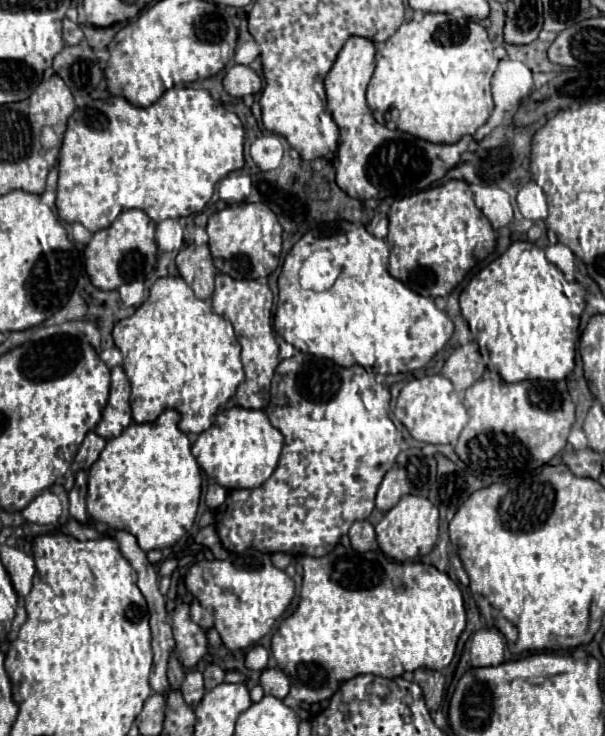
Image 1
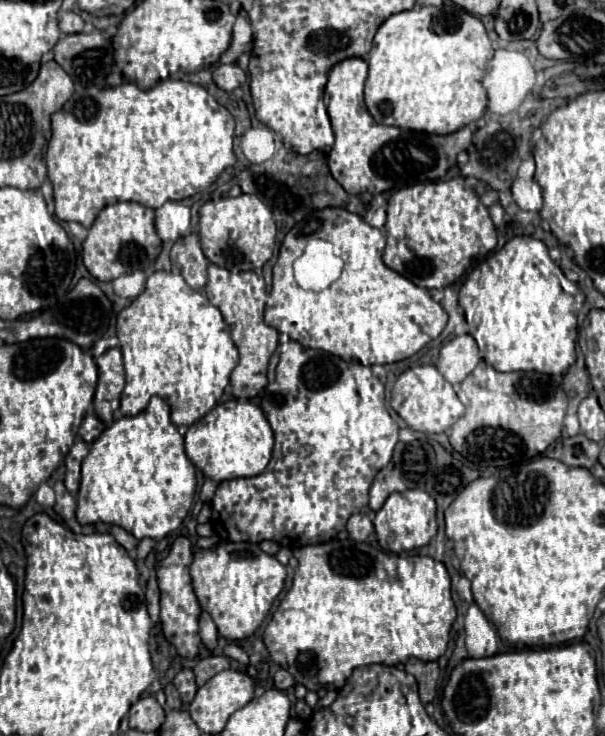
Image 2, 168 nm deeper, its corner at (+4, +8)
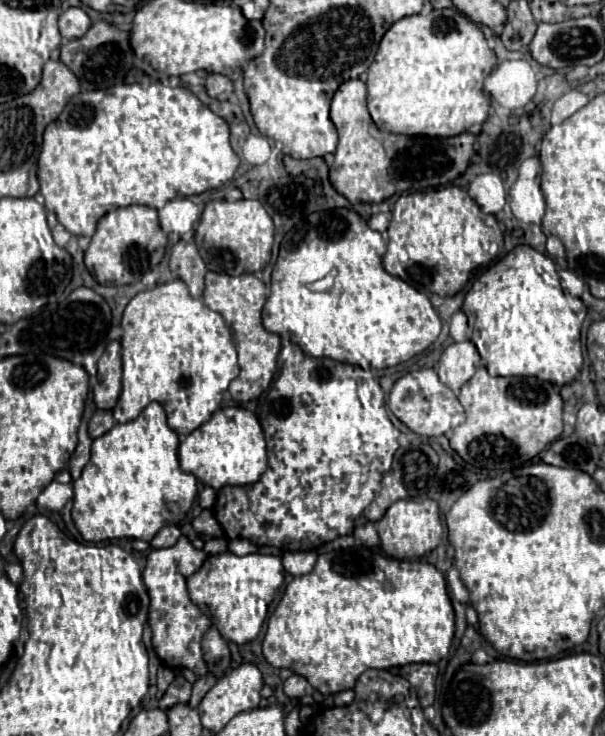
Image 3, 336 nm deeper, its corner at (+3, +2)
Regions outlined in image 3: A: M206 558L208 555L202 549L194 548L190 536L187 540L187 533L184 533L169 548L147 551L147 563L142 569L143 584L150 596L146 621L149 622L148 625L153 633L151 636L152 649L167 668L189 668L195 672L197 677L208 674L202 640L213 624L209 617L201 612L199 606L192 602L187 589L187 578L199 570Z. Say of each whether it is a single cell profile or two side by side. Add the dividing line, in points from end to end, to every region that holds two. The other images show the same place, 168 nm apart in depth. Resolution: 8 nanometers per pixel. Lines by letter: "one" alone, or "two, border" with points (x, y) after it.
A: one

